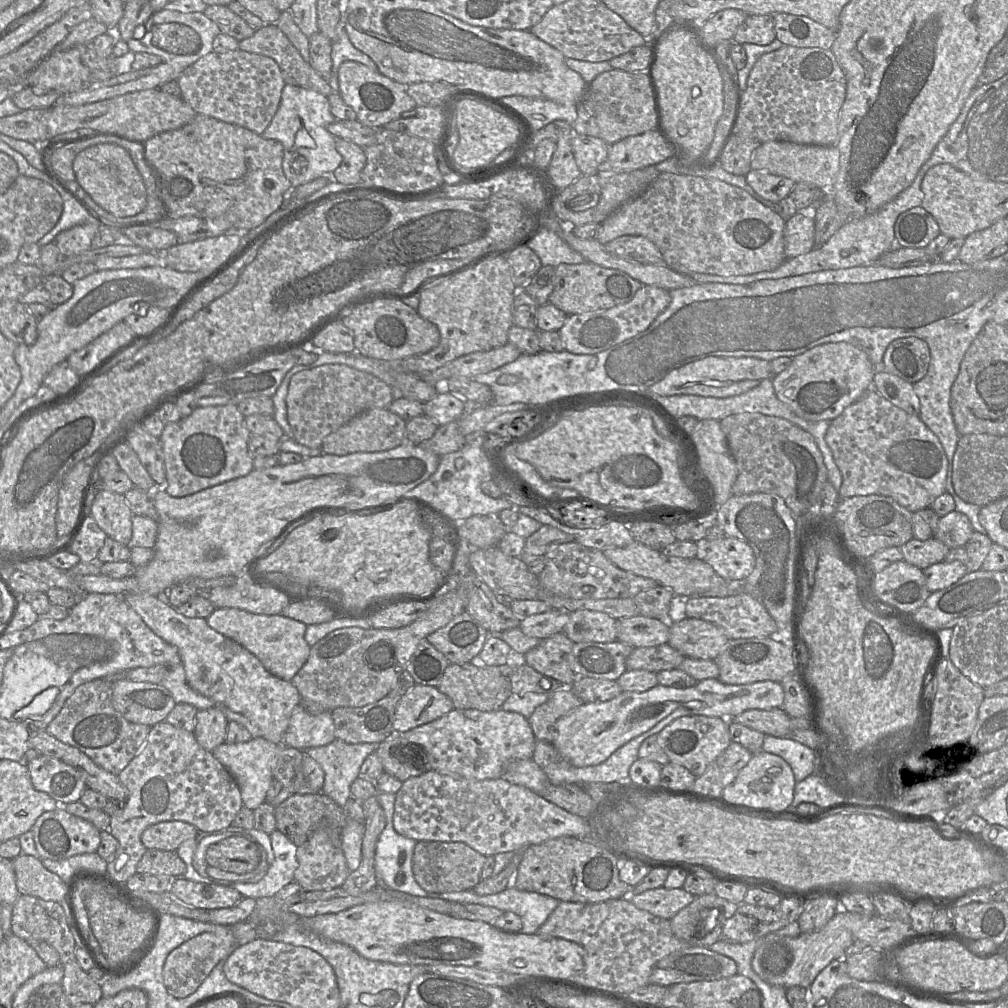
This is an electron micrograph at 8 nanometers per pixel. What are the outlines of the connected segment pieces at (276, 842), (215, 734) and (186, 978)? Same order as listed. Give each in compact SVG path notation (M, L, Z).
M277 829L270 834L270 839L275 858L266 874L257 882L231 881L231 888L239 891L243 897L273 897L284 886L294 881L298 868L298 847Z
M221 707L198 710L194 735L199 745L209 752L226 742L228 720Z
M220 925L214 932L201 933L170 952L162 972L165 988L170 995L181 999L194 993L218 962L239 946L231 926Z

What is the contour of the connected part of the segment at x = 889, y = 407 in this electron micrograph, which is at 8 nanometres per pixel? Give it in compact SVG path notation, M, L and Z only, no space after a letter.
M873 388L831 421L825 440L842 474L841 499L877 494L887 496L911 512L930 507L946 491L948 459L938 437L919 416L912 415L882 397Z

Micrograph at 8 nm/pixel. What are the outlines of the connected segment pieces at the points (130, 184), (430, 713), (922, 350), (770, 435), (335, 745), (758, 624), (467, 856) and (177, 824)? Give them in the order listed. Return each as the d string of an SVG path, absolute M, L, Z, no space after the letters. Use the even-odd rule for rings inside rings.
M98 144L77 154L73 161L76 182L92 200L117 218L135 216L146 207L143 178L129 152L116 144Z
M415 684L398 702L393 730L407 732L453 709L452 701L437 687Z
M903 337L887 347L881 367L912 384L928 372L931 355L928 344L917 337Z
M761 413L732 414L719 422L738 469L738 476L732 487L733 495L776 494L784 500L795 517L806 513L817 502L828 481L828 474L822 453L810 433L783 418Z
M335 739L330 744L308 748L305 755L315 759L325 772L322 793L345 807L351 797L351 784L360 776L364 760L376 752L378 744L349 744Z
M745 591L727 597L691 597L686 603L686 615L716 624L729 640L779 636L778 625L765 606Z
M418 841L414 848L412 871L416 882L432 893L472 889L481 879L486 856L464 842Z
M162 821L147 827L141 840L147 849L176 851L186 840L194 838L199 830L184 821Z

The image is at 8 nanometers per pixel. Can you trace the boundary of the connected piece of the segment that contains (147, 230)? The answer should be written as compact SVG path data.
M135 226L122 231L135 245L145 251L164 253L168 248L178 244L178 237L173 231L160 227Z

